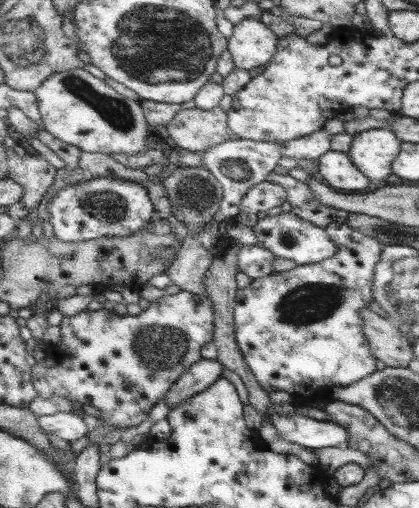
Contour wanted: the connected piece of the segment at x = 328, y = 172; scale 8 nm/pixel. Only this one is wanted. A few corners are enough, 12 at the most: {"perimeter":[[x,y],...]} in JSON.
{"perimeter":[[330,149],[319,172],[341,192],[364,192],[367,175],[345,152]]}

